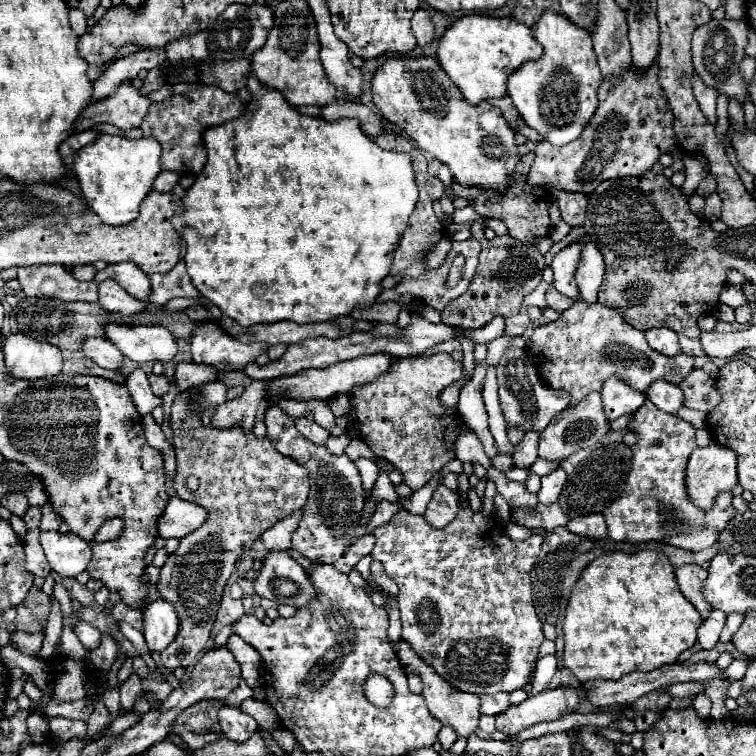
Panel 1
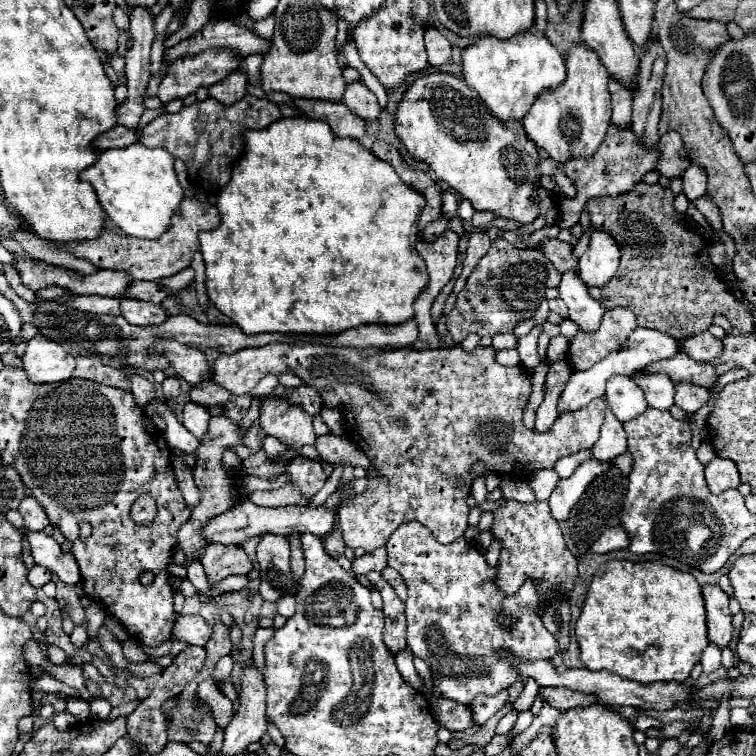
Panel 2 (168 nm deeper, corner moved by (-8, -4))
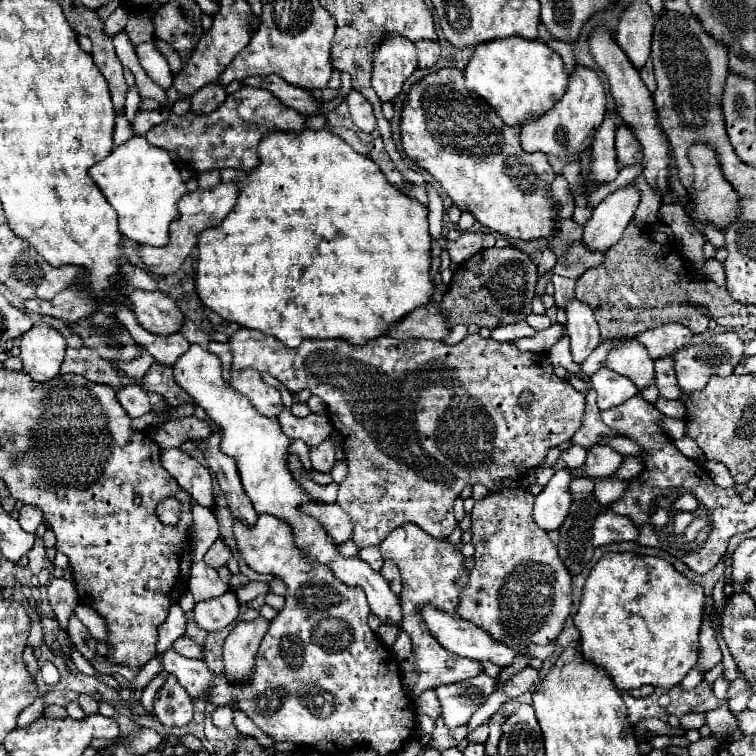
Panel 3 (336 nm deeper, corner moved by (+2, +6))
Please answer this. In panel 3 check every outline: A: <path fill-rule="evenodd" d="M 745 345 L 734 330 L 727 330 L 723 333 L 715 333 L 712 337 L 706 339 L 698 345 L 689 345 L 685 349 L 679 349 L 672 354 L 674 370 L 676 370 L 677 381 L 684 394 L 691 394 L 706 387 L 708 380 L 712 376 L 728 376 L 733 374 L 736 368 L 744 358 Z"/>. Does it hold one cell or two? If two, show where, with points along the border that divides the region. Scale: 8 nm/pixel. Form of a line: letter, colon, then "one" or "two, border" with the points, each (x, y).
A: one

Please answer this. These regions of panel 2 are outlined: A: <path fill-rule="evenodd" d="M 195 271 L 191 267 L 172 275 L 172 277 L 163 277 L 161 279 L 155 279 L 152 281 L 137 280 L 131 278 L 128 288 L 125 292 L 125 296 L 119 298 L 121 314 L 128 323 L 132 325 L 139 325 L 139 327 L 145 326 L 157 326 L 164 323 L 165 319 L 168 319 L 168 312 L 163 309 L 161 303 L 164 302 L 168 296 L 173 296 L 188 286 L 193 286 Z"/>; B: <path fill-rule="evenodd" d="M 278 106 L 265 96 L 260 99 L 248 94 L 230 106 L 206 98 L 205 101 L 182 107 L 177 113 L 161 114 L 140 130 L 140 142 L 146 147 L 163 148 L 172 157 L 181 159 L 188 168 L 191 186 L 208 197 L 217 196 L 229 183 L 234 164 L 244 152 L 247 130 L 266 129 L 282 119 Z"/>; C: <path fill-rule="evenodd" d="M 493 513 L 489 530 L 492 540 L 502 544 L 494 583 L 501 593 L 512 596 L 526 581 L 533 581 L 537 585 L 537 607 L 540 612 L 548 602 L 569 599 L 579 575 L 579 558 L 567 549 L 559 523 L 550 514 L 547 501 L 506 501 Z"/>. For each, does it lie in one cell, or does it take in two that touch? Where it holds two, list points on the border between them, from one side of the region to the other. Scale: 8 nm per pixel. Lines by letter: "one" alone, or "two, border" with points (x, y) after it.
A: two, border (124, 296), (142, 300), (160, 304)
B: one
C: one

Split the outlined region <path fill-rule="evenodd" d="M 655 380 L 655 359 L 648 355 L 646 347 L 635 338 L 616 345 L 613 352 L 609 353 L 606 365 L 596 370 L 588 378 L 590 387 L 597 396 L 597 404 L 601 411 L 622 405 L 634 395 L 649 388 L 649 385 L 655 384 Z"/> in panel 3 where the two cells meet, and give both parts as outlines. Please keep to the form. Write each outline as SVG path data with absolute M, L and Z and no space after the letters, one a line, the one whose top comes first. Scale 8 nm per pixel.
M635 338L616 345L613 352L609 353L605 366L612 369L615 373L619 373L619 375L630 379L636 385L639 392L649 388L649 385L655 384L655 359L652 359L648 355L646 347Z
M606 366L596 370L588 378L588 382L590 383L590 387L595 391L597 404L601 411L622 405L622 403L625 403L625 401L628 401L634 395L639 394L639 390L630 379L619 375L619 373L615 373Z

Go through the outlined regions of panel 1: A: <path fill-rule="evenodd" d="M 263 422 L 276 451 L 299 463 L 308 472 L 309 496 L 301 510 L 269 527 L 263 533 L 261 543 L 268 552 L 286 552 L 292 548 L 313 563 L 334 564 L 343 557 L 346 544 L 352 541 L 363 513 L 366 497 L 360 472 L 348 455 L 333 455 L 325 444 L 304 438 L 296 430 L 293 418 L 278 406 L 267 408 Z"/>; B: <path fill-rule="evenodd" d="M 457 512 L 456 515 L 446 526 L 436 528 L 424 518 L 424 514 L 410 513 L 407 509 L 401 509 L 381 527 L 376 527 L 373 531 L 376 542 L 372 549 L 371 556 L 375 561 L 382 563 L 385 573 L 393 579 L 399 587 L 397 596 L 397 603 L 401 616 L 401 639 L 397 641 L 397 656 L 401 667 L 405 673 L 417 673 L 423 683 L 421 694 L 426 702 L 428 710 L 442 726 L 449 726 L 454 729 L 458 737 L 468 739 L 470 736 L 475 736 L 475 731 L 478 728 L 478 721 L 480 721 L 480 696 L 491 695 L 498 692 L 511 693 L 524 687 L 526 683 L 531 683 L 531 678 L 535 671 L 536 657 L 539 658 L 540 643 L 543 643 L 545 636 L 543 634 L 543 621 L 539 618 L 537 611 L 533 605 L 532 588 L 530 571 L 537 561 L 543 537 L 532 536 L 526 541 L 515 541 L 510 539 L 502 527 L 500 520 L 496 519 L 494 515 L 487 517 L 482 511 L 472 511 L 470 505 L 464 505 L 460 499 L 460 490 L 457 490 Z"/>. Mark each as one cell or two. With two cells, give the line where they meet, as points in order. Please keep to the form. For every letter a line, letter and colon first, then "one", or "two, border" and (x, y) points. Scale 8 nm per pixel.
A: two, border (301, 509), (301, 517), (290, 537), (291, 547)
B: two, border (401, 638), (441, 677), (457, 688), (479, 696)

